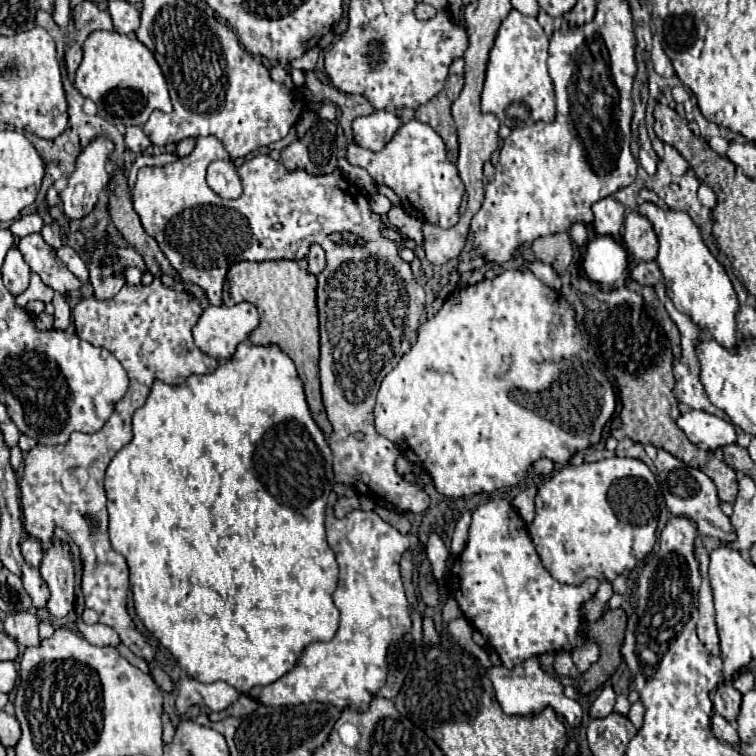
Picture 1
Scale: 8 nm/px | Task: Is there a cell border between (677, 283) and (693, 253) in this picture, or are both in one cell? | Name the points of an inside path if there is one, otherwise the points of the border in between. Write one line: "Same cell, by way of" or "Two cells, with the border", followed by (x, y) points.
Same cell, by way of (680, 267)

